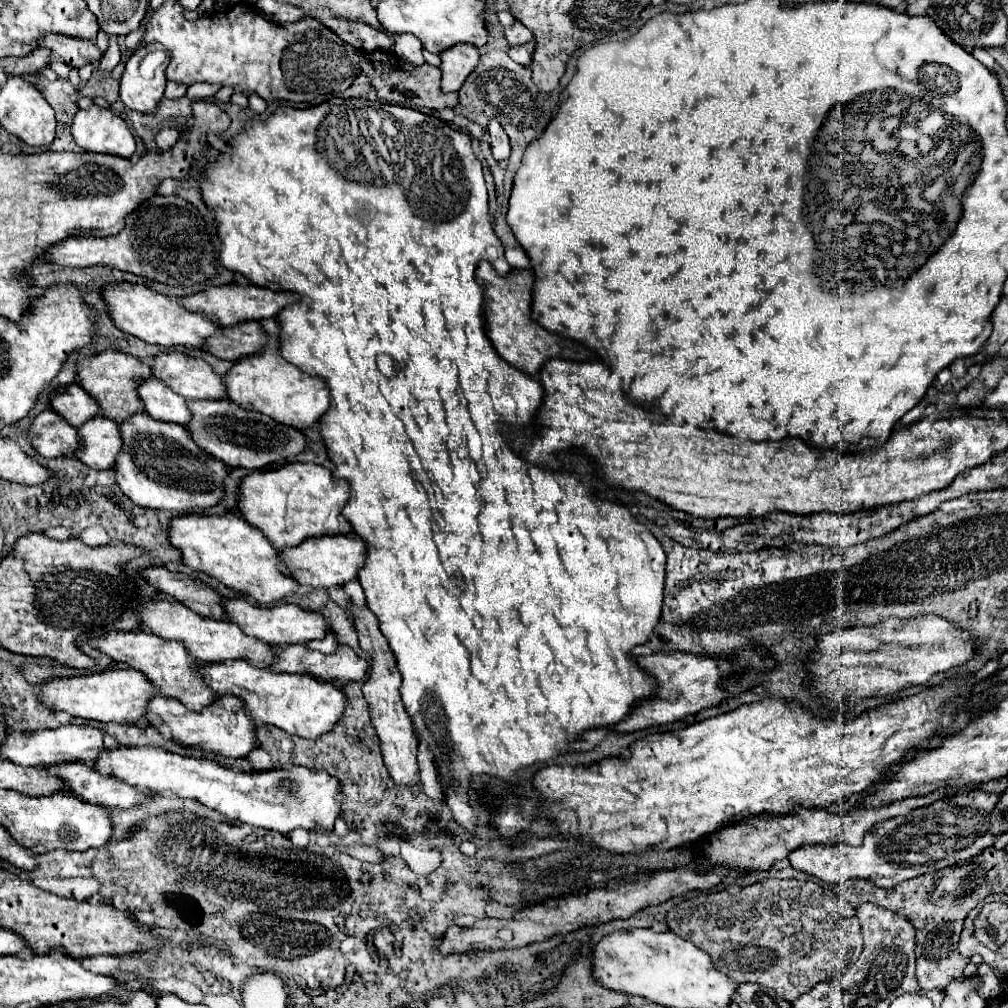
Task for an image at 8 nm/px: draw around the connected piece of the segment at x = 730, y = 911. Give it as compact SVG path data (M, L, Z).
M765 878L763 882L755 882L751 886L745 886L741 888L741 896L739 894L731 894L727 890L723 892L709 892L709 894L699 894L695 898L689 898L689 900L683 900L681 904L673 906L671 912L667 912L665 916L665 926L669 930L673 930L677 936L681 936L683 940L689 940L691 944L695 944L697 948L701 948L703 952L709 952L709 958L713 960L715 968L725 972L731 980L737 980L737 982L759 982L763 986L769 986L777 992L779 998L787 1000L787 1002L793 1002L797 1000L801 994L809 992L815 984L823 982L823 980L829 980L829 978L835 978L843 972L845 966L853 964L857 960L857 956L861 954L863 950L863 936L861 936L861 928L859 928L859 920L855 918L855 910L849 902L845 902L843 898L839 898L837 894L833 894L833 890L827 886L827 884L821 884L821 882L811 882L811 880L773 880L773 878Z

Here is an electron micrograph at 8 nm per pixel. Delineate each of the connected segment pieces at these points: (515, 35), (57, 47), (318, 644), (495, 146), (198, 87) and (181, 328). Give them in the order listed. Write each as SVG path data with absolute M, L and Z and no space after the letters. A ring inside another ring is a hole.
M515 22L511 28L505 28L505 38L507 38L509 46L517 46L517 44L531 42L533 40L533 34L521 22Z
M45 36L45 40L41 40L39 46L49 48L57 58L61 58L73 68L83 68L85 64L101 60L101 50L89 40L69 36Z
M329 632L329 636L325 636L325 640L311 640L307 646L311 650L319 650L323 654L331 654L337 648L337 636L335 636L335 632Z
M493 118L493 120L489 120L487 132L489 132L489 136L491 136L491 150L493 150L495 160L505 160L505 158L509 156L509 152L511 152L509 138L507 138L505 130L503 130L501 124Z
M191 84L187 90L189 98L203 100L203 98L213 98L213 94L221 88L221 84Z
M129 282L107 284L103 288L103 300L115 328L119 328L125 334L137 336L149 344L201 348L205 344L205 338L219 332L219 326L213 324L211 320L197 316L195 312L187 312L175 298L163 296L143 284L129 284Z

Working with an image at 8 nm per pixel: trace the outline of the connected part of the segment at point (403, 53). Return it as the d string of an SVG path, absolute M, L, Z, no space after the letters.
M401 34L401 36L395 36L395 44L393 44L393 52L409 62L409 64L415 64L415 66L421 66L425 60L423 60L423 54L421 54L423 46L421 42L413 36L413 34Z

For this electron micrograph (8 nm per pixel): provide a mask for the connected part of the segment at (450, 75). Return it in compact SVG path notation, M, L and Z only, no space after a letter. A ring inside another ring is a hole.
M457 44L449 50L445 50L443 54L439 54L441 58L441 88L443 92L457 92L465 78L473 72L473 68L479 62L479 50L475 46L469 44Z

